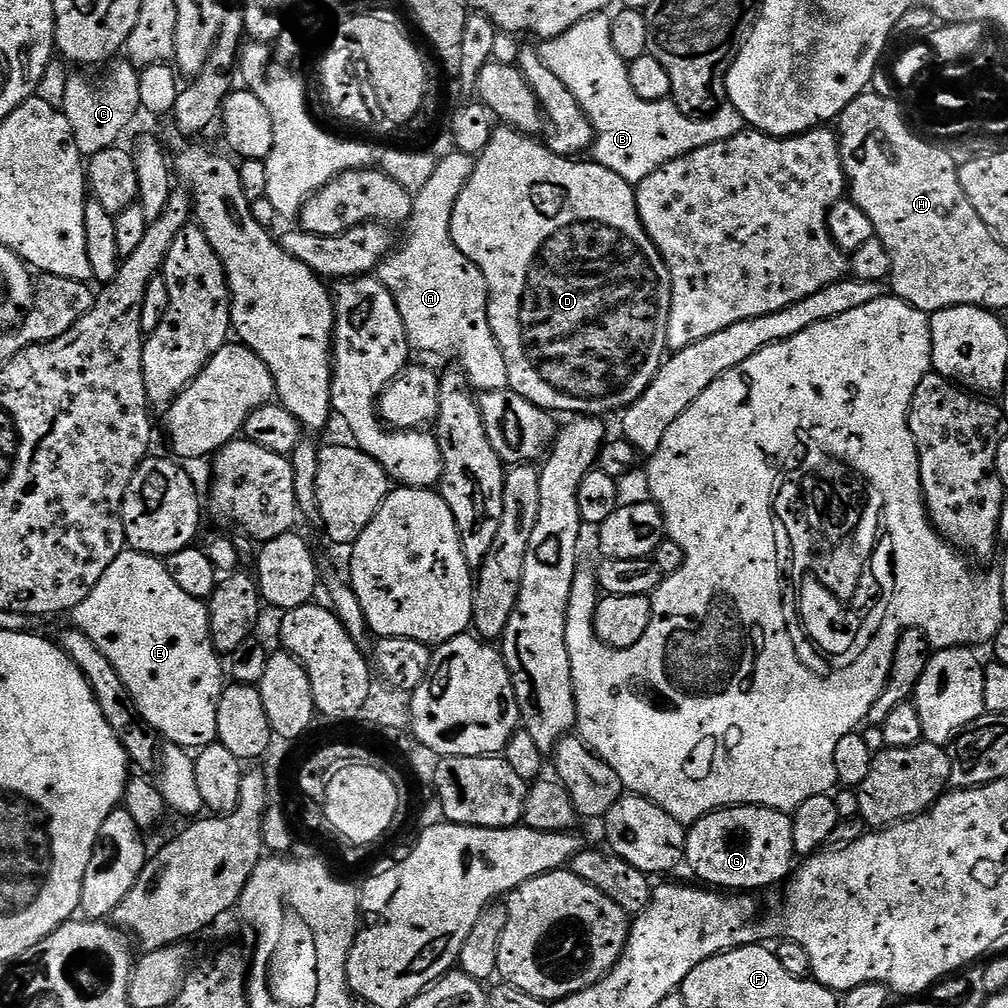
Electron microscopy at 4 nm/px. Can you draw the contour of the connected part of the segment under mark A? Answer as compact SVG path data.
M440 156L436 162L434 174L430 182L422 186L422 190L415 193L414 211L410 221L412 233L408 241L391 254L385 255L379 261L378 279L390 290L398 310L402 314L402 322L406 326L408 343L413 349L421 348L424 352L456 352L459 367L468 378L468 383L477 393L503 392L508 388L508 375L506 374L506 358L502 358L502 350L490 330L488 321L488 283L482 270L466 254L454 246L450 234L452 211L470 178L476 169L477 157Z

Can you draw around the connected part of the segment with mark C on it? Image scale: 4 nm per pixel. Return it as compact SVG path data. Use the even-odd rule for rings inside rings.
M126 60L119 61L102 84L94 84L82 76L70 77L64 86L60 108L70 128L81 156L87 158L102 150L115 147L127 124L141 108L139 97L139 71Z

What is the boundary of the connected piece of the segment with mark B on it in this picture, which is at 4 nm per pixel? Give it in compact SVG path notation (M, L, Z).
M591 16L558 34L553 40L545 40L538 51L542 62L550 66L555 76L574 94L578 106L590 118L596 138L592 141L590 156L595 163L606 166L618 174L627 184L642 183L654 170L666 166L666 162L690 154L702 146L728 140L745 129L738 110L721 106L717 112L703 118L684 116L671 99L643 100L634 94L630 86L628 64L618 58L614 42L610 38L612 16Z

